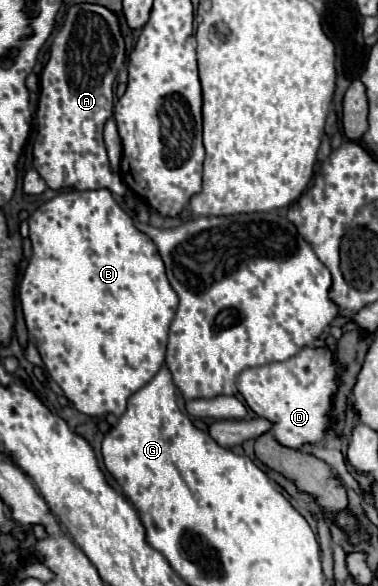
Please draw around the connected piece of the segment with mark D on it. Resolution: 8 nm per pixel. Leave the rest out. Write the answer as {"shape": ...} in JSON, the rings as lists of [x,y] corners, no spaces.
{"shape":[[[305,346],[287,362],[271,362],[267,366],[247,368],[239,374],[237,392],[245,406],[257,416],[271,422],[271,434],[281,446],[299,450],[303,444],[327,444],[337,440],[333,432],[335,418],[331,416],[333,396],[337,392],[337,378],[341,366],[327,346]]]}

